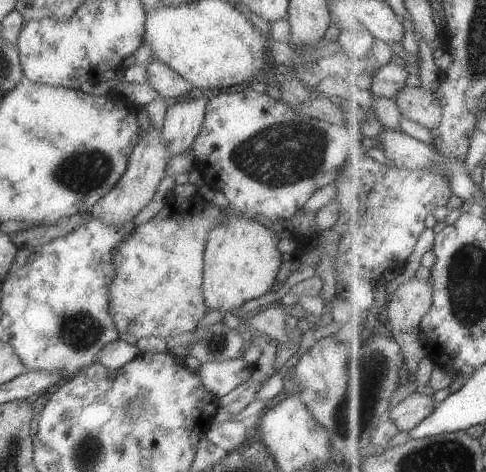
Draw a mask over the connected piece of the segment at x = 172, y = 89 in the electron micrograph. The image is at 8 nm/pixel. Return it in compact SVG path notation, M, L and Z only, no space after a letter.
M153 60L146 66L146 76L150 87L164 99L180 98L195 88L188 80L176 74L168 64L162 64L158 60Z

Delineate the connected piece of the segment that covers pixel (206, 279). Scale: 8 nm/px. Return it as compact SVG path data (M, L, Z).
M239 215L227 219L208 232L203 262L202 296L209 311L230 313L248 301L258 299L268 292L278 276L282 253L278 250L276 232L260 224L256 219Z

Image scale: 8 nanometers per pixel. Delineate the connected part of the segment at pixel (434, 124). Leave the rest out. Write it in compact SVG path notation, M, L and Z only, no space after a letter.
M405 88L396 102L404 117L425 128L436 130L444 120L445 106L439 96L426 88Z

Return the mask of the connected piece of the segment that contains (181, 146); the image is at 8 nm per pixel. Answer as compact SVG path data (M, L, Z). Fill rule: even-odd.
M208 97L180 100L166 110L162 138L168 144L170 155L182 154L192 147L201 132L206 116Z

